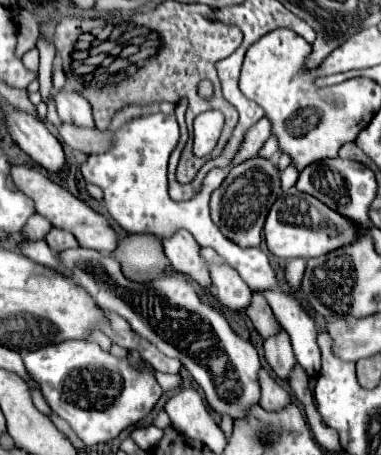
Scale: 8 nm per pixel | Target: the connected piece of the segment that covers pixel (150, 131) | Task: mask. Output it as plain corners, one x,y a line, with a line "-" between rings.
149,114
127,122
119,132
115,132
115,146
105,154
87,156
81,166
85,182
95,184
103,190
103,200
111,218
131,234
155,234
159,238
169,238
173,230
189,230
201,246
213,248
231,268
239,272
249,288
267,290
275,288
277,278
267,256
259,248
241,248
225,238
209,216
209,196
223,182
227,170
213,168
205,176
201,191
191,200
175,202
167,192
167,162
171,152
179,142
179,126
175,116

